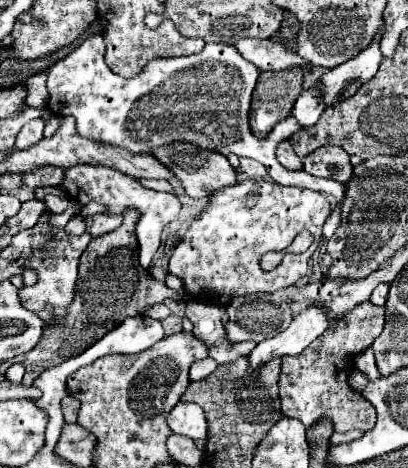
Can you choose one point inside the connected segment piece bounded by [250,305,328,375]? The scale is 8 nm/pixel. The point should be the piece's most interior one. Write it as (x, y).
(312, 322)

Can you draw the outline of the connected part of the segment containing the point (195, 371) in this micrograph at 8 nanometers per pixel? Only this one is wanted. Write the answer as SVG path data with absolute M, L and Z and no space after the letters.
M210 357L202 359L202 361L194 361L194 365L190 367L190 381L200 381L200 379L208 377L216 367L218 367L218 363Z

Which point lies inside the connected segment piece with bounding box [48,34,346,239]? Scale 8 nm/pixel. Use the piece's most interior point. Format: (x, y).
(204, 99)

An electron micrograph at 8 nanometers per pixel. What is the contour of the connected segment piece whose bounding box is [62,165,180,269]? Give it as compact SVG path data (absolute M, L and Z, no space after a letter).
M92 165L70 167L70 169L66 169L66 177L64 177L62 185L68 189L68 195L72 199L78 199L82 205L96 201L96 203L106 205L110 209L108 213L124 213L126 207L140 209L142 217L136 225L136 235L138 235L138 243L140 243L140 265L144 269L150 267L150 261L160 247L160 235L162 235L164 225L168 225L180 211L180 201L176 195L146 189L140 183L136 183L132 177L128 177L120 171L108 169L108 167L92 167Z

